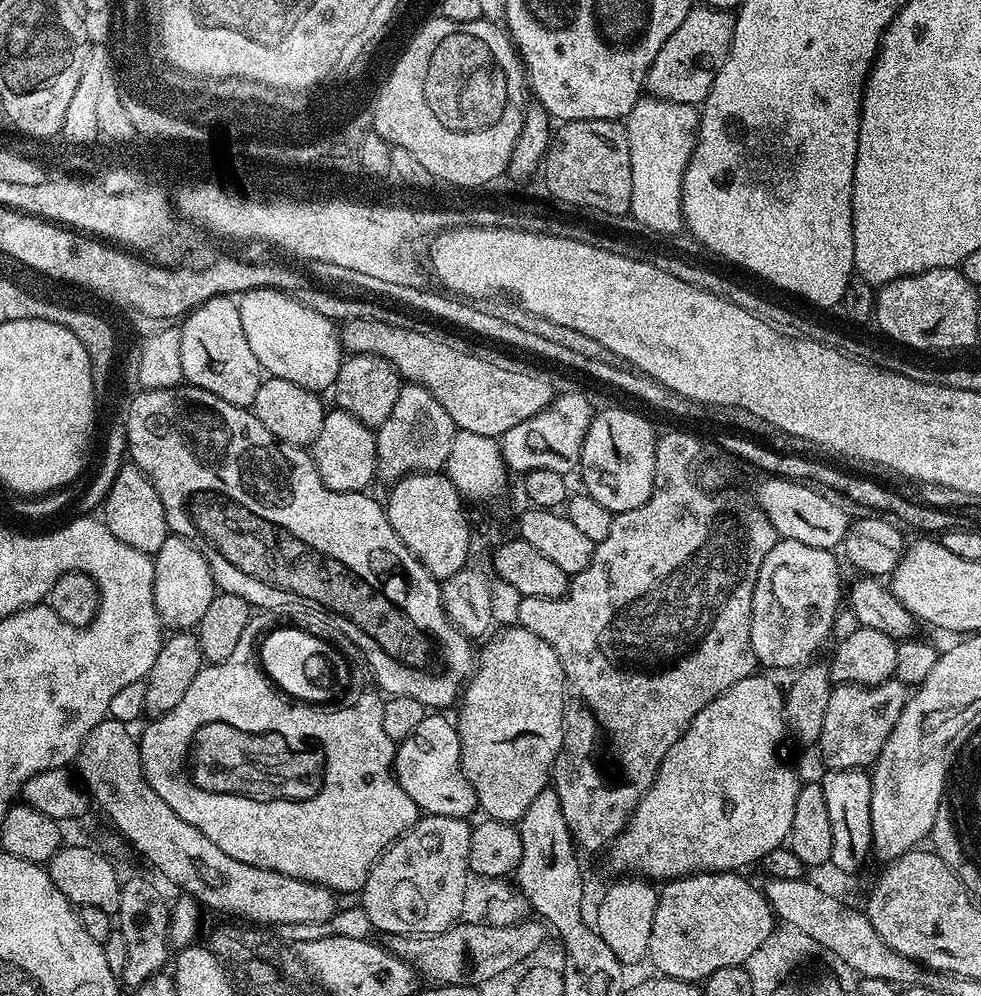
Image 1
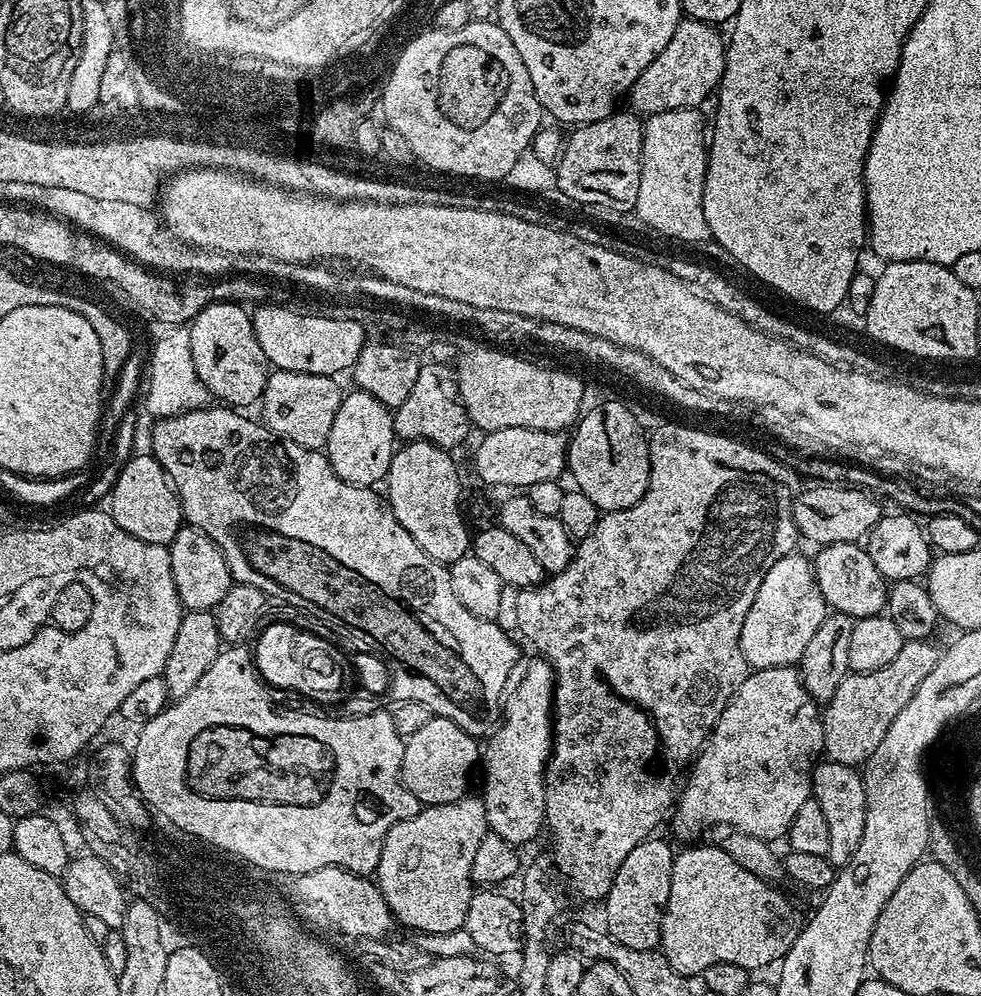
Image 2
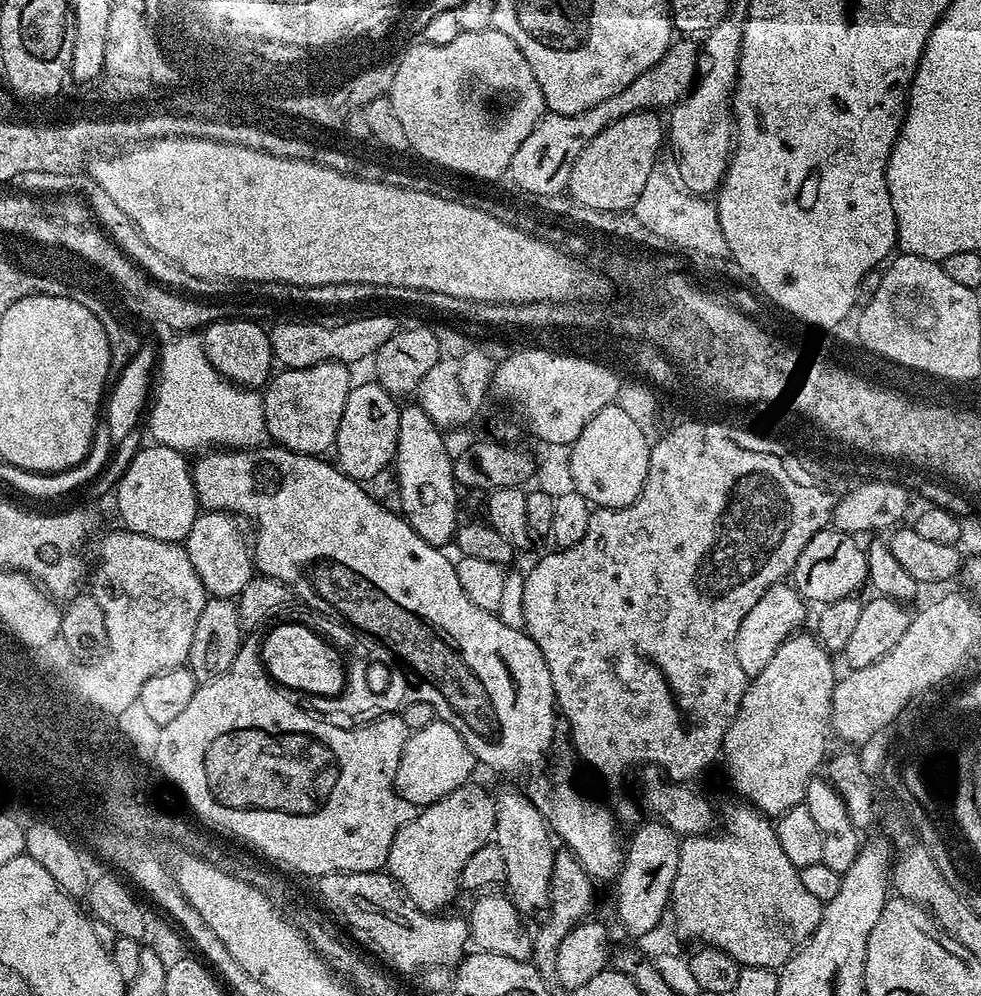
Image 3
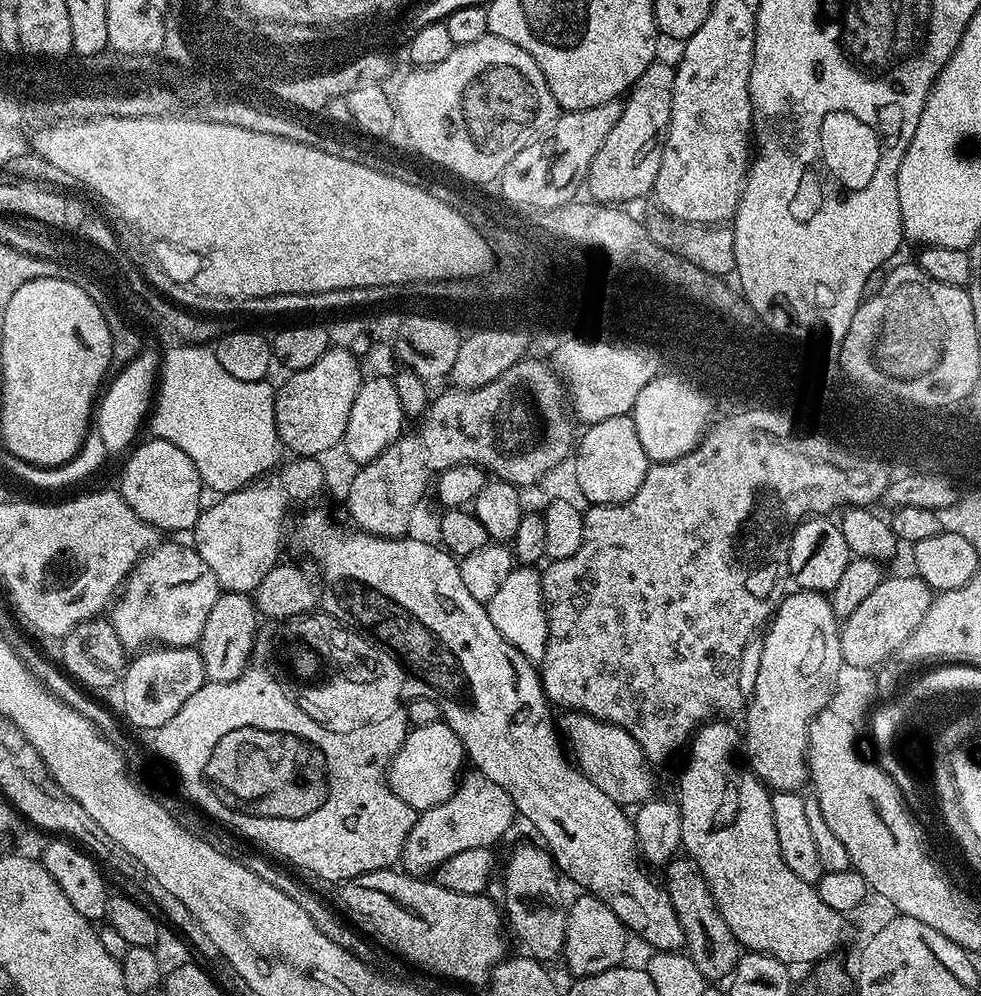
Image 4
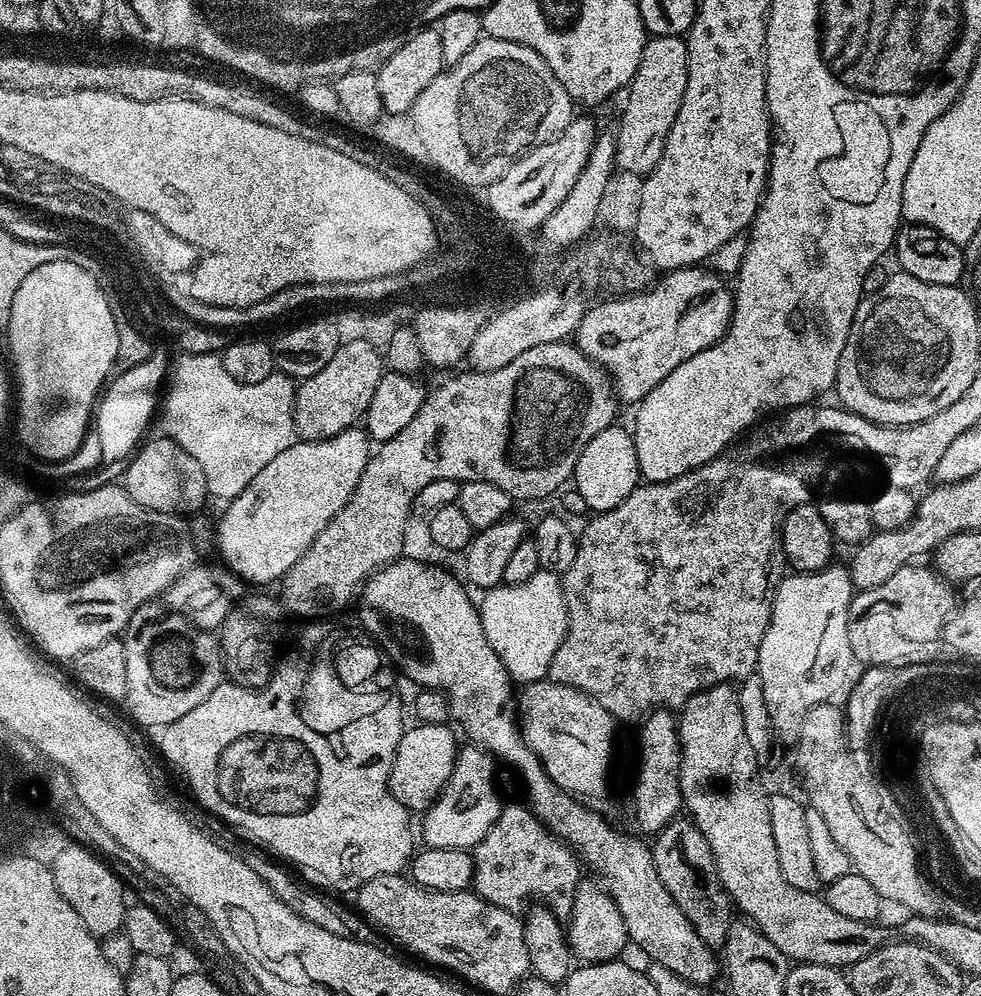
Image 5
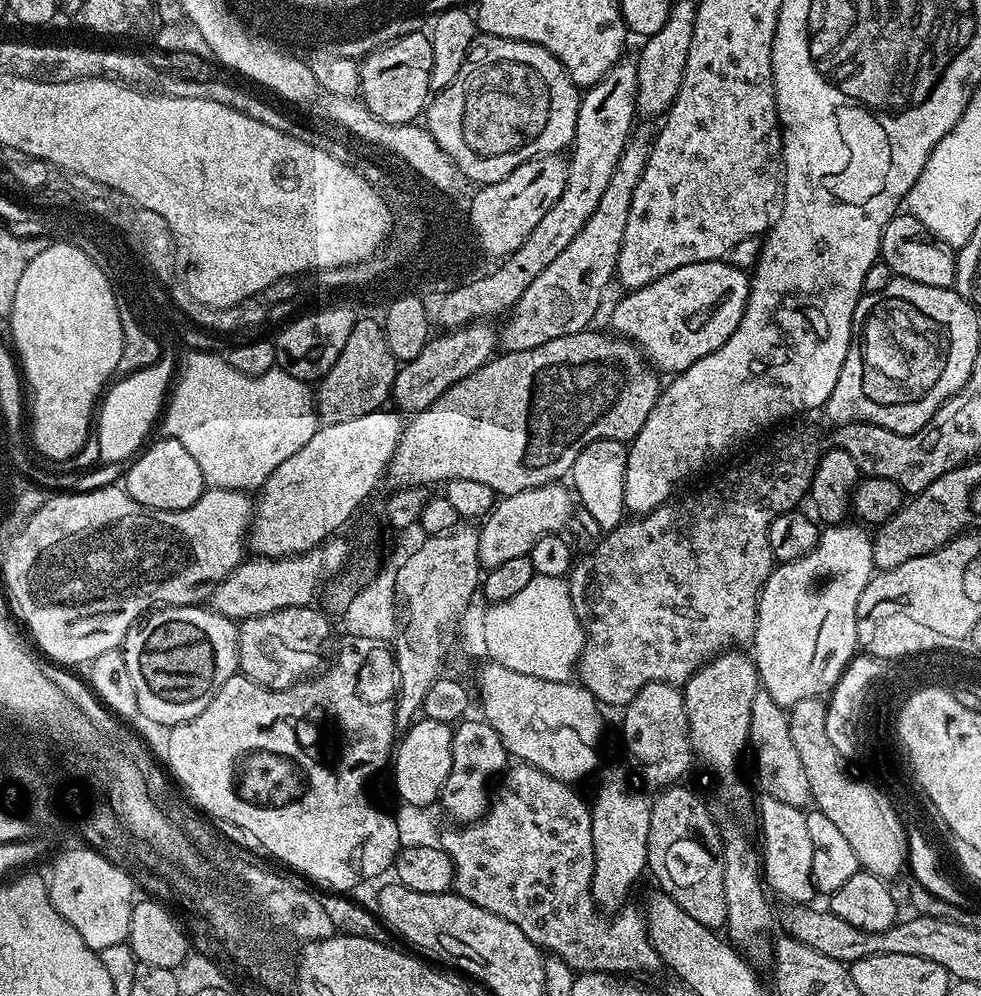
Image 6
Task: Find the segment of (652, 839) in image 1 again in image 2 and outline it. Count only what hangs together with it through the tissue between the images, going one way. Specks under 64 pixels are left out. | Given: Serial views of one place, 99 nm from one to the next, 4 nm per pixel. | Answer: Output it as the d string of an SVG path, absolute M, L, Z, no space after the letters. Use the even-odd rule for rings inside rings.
M792 666L749 671L748 677L732 693L699 756L690 765L688 785L685 788L683 785L670 816L673 830L684 842L695 841L692 839L703 828L704 831L711 829L713 824L732 826L769 842L776 842L779 836L780 839L787 837L788 827L794 822L802 802L812 795L811 771L816 752L818 756L823 746L824 721L818 715L816 701L804 689L799 671Z

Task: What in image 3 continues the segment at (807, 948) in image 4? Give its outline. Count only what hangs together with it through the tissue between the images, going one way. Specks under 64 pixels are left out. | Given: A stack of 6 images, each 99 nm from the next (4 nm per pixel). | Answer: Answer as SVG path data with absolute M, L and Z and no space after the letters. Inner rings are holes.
M751 806L740 807L744 808L728 808L725 812L722 812L722 828L724 824L724 828L728 832L722 833L721 836L709 834L707 836L690 836L681 839L680 853L678 854L678 874L674 874L674 886L672 887L670 916L676 919L677 930L688 940L700 940L696 942L704 946L720 948L726 954L733 956L736 963L745 968L779 970L818 930L818 924L824 913L824 904L818 898L814 898L814 894L810 894L810 890L806 890L806 886L802 886L800 869L792 865L790 858L786 858L786 853L782 850L782 846L778 846L775 823L765 816L763 812L759 812L757 808Z

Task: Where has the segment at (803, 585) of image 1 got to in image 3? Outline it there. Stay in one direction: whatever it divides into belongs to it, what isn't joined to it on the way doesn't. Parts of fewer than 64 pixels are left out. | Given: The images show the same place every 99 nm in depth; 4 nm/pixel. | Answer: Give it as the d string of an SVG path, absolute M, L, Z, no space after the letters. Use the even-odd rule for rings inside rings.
M788 582L770 586L766 594L762 594L762 598L754 602L750 614L742 618L742 626L738 626L738 634L734 638L734 654L738 654L738 666L742 666L742 670L749 678L762 674L766 662L774 658L774 650L778 650L782 642L786 642L793 634L801 631L800 623L804 620L804 607L806 607L804 597Z

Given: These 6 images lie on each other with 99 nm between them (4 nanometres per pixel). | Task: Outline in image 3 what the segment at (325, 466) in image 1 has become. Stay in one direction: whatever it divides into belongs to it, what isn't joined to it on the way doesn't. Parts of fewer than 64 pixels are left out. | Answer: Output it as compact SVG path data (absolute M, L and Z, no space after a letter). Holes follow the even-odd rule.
M369 380L364 384L353 385L347 396L334 445L334 460L340 471L345 472L352 480L369 482L387 464L389 467L396 459L399 417L399 403L380 384Z

